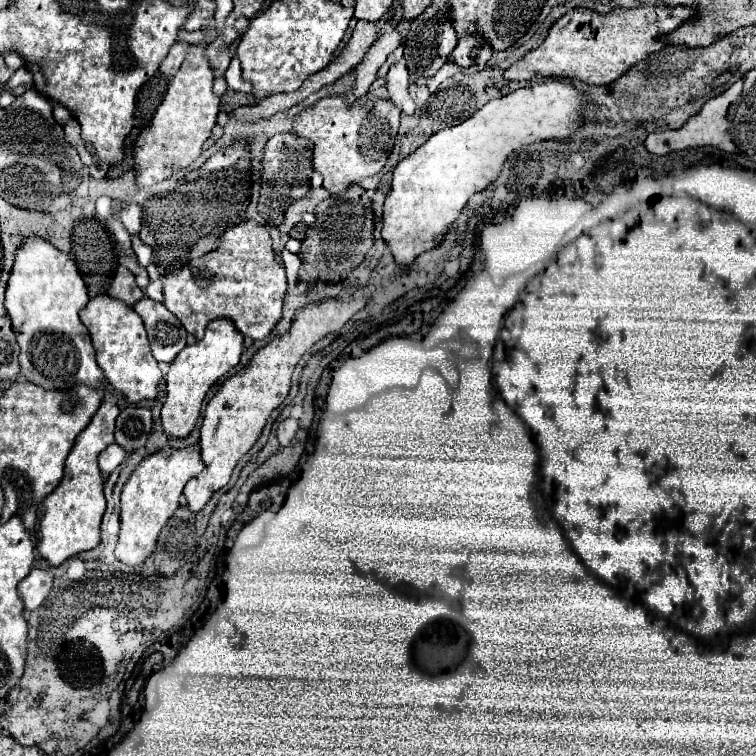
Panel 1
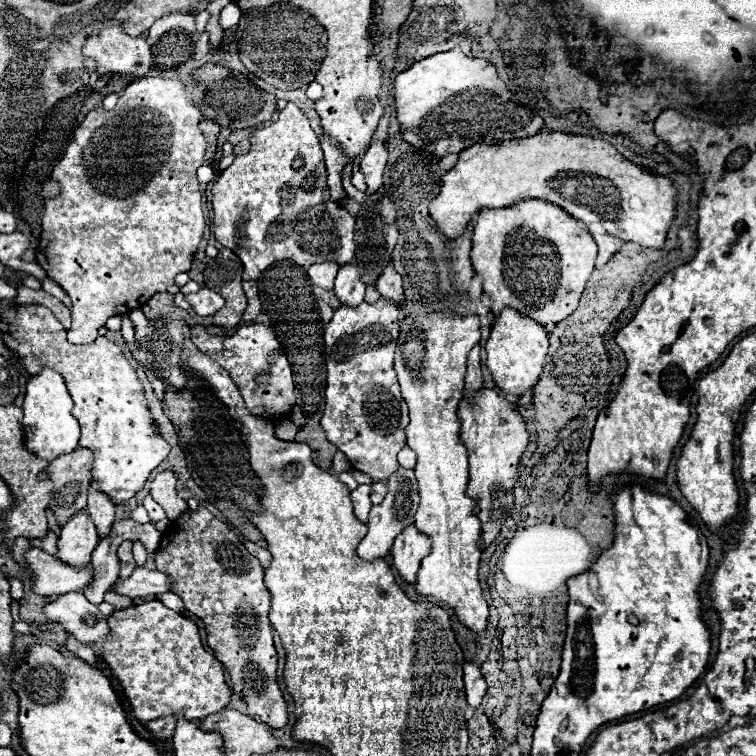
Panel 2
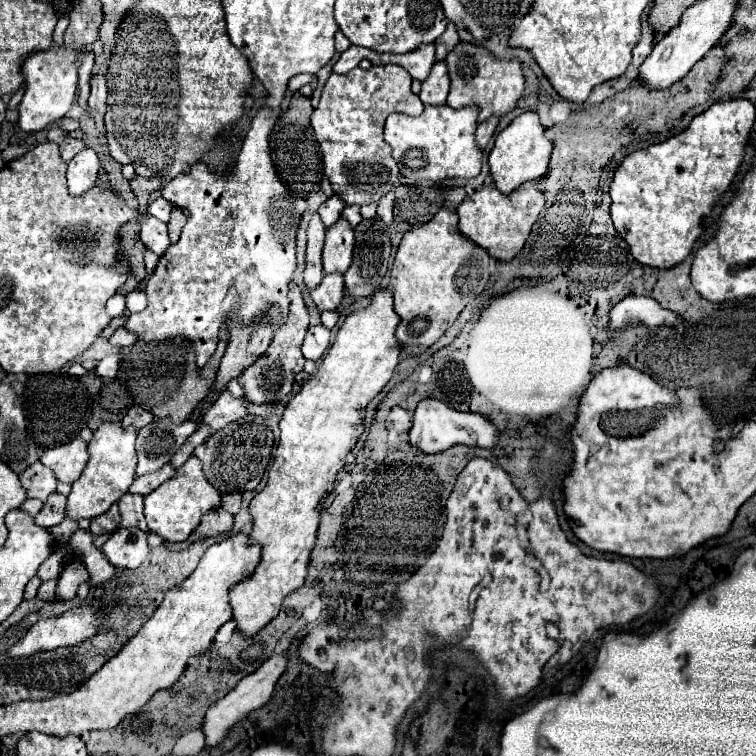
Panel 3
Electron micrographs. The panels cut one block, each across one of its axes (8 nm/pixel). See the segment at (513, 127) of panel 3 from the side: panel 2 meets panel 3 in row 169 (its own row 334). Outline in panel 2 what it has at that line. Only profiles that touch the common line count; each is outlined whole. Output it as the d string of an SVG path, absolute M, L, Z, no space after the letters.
M504 308L490 330L486 352L486 366L492 372L496 386L506 394L524 396L532 386L538 384L538 378L542 374L544 356L548 352L548 332L542 324L536 324L528 316L514 312L514 308Z

